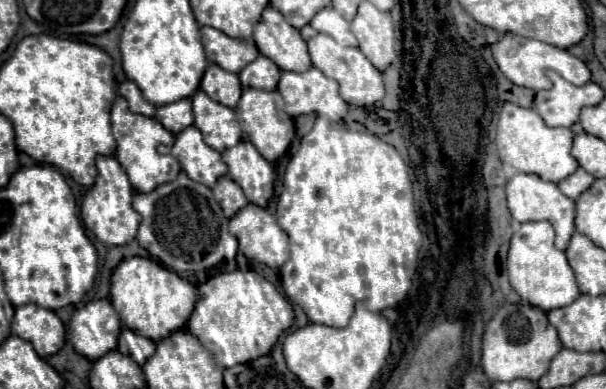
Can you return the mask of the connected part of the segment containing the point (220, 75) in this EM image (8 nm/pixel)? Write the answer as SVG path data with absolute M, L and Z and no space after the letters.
M211 64L205 70L205 76L201 80L201 90L209 98L215 98L215 102L219 102L223 106L229 106L229 108L235 108L239 98L241 98L239 76L223 70L217 64Z

